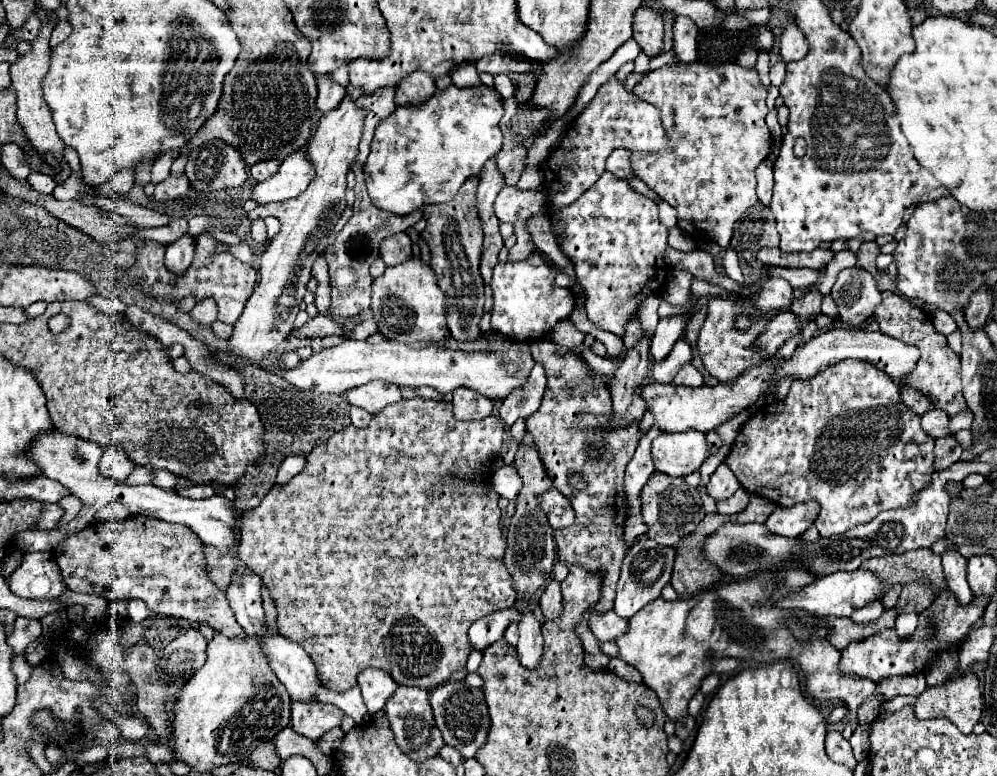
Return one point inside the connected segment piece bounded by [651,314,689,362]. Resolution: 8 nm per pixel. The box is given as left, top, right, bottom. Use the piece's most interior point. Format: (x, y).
(669, 330)

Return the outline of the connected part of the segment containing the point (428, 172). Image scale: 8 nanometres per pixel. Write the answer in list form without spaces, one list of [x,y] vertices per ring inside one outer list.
[[[451,84],[447,90],[437,90],[421,106],[397,106],[393,114],[377,124],[371,152],[363,166],[373,206],[397,216],[405,216],[429,204],[443,204],[453,200],[461,184],[473,176],[479,176],[485,162],[497,156],[501,150],[503,134],[499,130],[499,120],[503,112],[501,94],[485,84],[473,88],[457,88]]]

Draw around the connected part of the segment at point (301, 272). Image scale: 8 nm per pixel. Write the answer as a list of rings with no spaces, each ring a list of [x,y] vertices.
[[[343,98],[337,108],[325,112],[307,148],[307,154],[317,170],[317,176],[313,178],[309,188],[297,198],[283,200],[277,204],[263,204],[257,208],[259,214],[279,218],[281,232],[269,242],[267,252],[261,256],[259,284],[255,286],[251,298],[245,304],[243,314],[233,326],[233,336],[229,338],[229,346],[237,356],[249,360],[261,360],[293,332],[293,322],[303,302],[303,296],[307,292],[305,286],[311,278],[311,266],[315,258],[323,254],[323,250],[327,248],[329,234],[347,206],[345,176],[357,156],[363,118],[365,118],[365,110],[359,108],[351,98]]]

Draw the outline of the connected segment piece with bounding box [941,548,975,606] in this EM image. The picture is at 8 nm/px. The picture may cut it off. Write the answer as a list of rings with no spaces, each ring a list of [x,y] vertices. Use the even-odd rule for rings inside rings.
[[[949,548],[941,558],[943,558],[943,570],[945,570],[949,590],[955,594],[955,598],[961,606],[971,604],[975,596],[965,578],[967,576],[967,560],[955,548]]]

